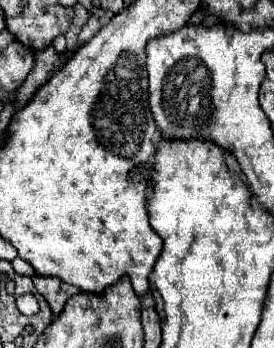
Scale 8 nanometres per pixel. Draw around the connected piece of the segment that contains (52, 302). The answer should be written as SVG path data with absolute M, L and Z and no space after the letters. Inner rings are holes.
M35 275L33 277L33 283L37 287L37 291L45 297L45 301L49 303L53 315L59 315L67 303L67 299L71 295L77 295L81 293L79 287L73 287L73 285L67 285L63 281L59 281L57 277L41 277L41 275Z

